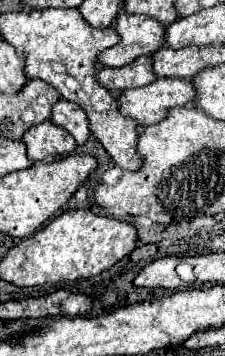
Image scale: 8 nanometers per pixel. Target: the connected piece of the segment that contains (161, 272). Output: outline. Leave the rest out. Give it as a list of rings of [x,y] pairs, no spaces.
[[[181,258],[155,260],[139,272],[139,276],[133,280],[133,284],[141,286],[141,288],[159,288],[161,286],[161,288],[167,288],[167,290],[185,288],[189,284],[183,282],[175,272],[179,262],[181,262]]]

